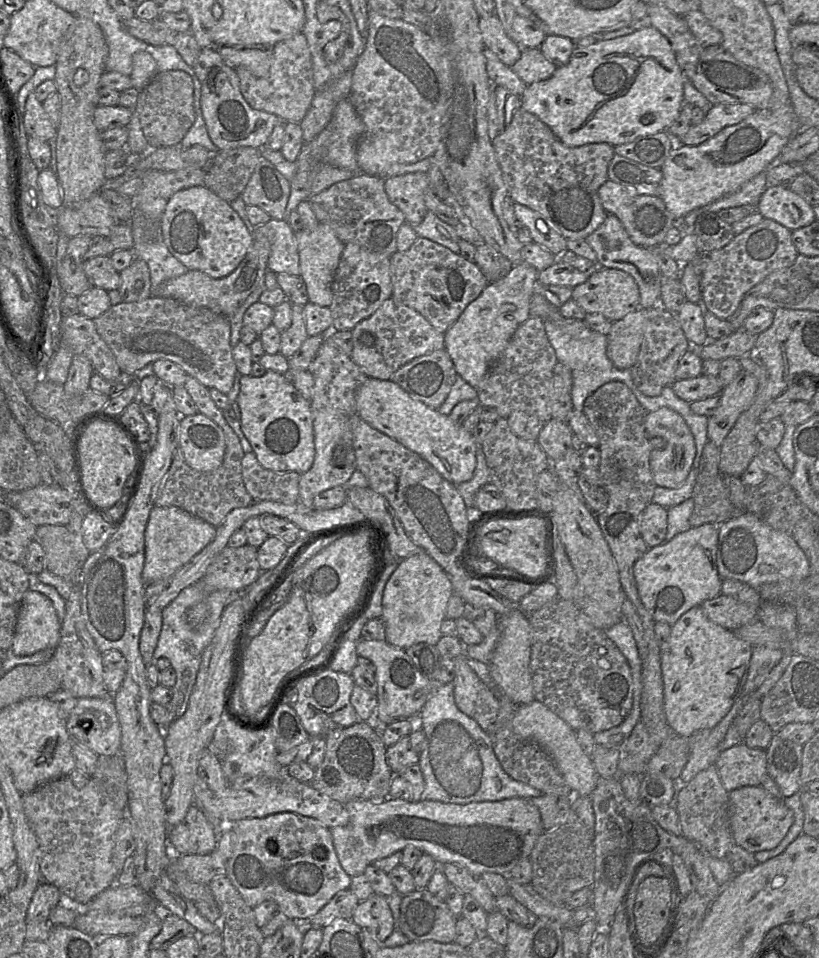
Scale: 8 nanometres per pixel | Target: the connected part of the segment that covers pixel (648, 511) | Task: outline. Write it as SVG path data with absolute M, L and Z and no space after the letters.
M649 503L639 515L639 530L649 548L662 544L667 532L667 509Z

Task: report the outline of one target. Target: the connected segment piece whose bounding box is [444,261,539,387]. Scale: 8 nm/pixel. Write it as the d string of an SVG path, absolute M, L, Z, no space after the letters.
M520 261L498 281L488 283L457 321L445 332L445 349L456 372L471 386L478 387L491 365L499 358L516 329L531 315L530 302L536 292L539 271Z

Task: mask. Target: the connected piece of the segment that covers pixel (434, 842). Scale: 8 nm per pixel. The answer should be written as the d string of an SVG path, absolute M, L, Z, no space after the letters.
M387 798L381 802L354 800L346 803L344 807L349 814L348 824L330 829L330 833L339 862L351 877L362 875L376 860L403 851L408 846L430 855L439 866L454 863L479 876L486 872L507 876L519 862L530 856L537 838L544 833L539 810L529 798L469 804Z

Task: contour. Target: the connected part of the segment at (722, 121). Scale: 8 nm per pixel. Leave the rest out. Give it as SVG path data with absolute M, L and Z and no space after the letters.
M714 104L705 113L705 117L698 125L692 125L688 132L676 140L676 143L695 146L718 134L728 126L738 124L756 109L747 104Z

